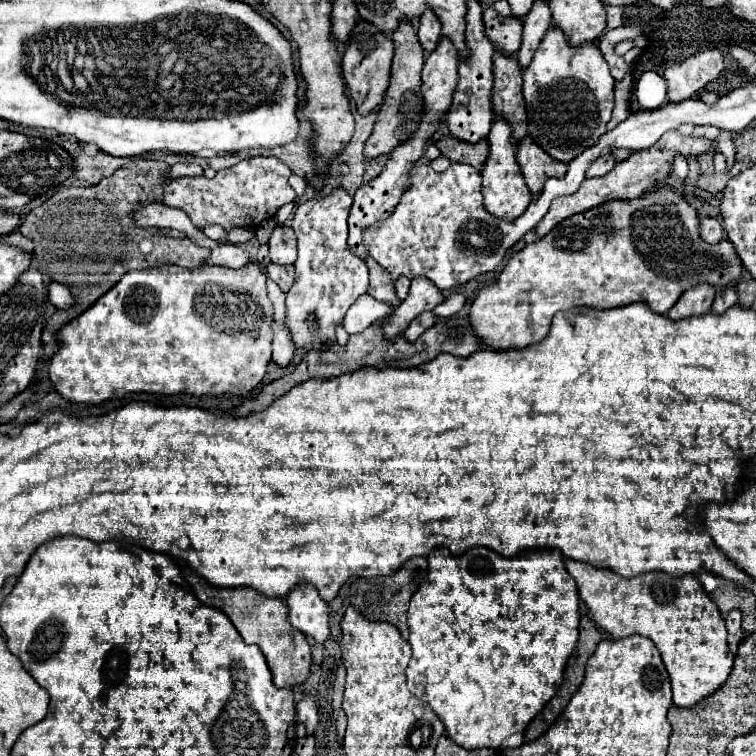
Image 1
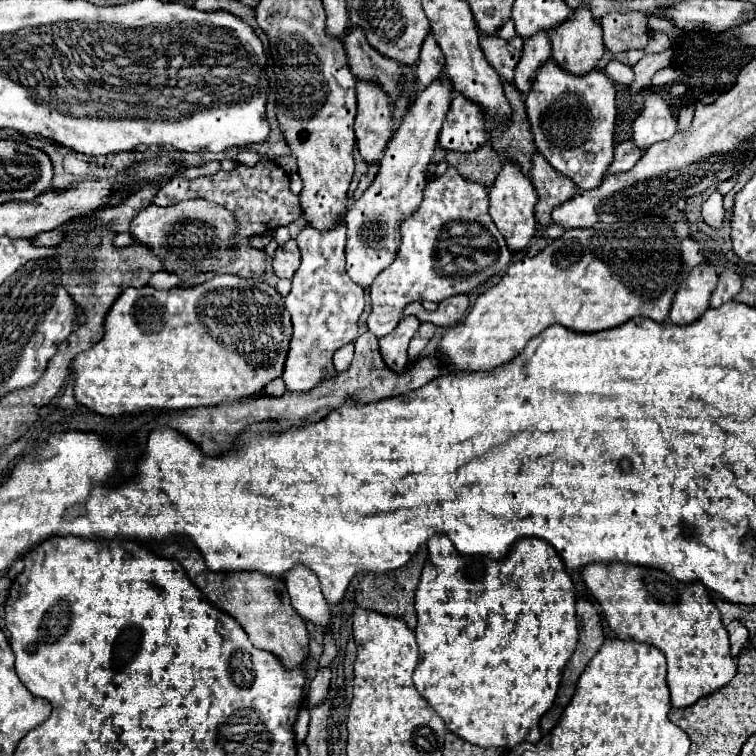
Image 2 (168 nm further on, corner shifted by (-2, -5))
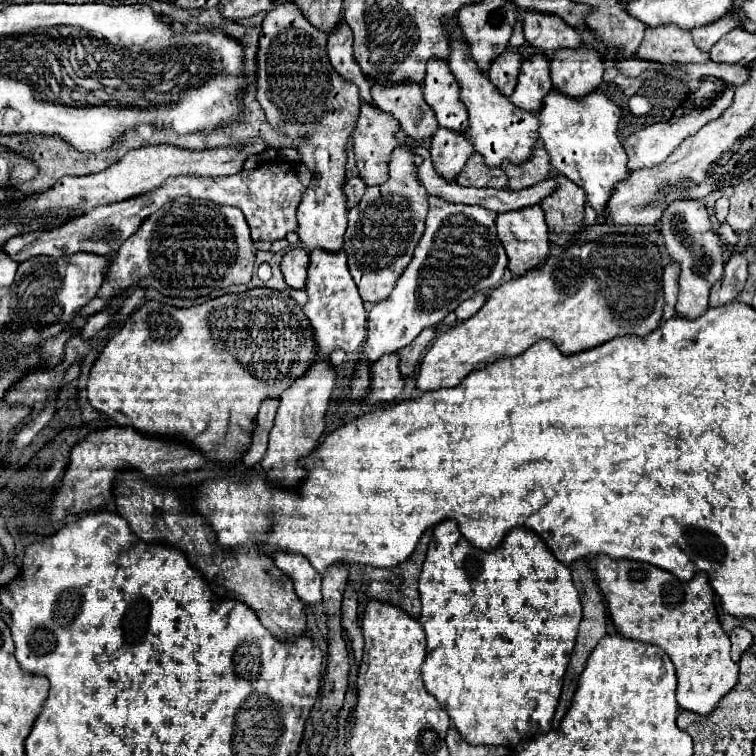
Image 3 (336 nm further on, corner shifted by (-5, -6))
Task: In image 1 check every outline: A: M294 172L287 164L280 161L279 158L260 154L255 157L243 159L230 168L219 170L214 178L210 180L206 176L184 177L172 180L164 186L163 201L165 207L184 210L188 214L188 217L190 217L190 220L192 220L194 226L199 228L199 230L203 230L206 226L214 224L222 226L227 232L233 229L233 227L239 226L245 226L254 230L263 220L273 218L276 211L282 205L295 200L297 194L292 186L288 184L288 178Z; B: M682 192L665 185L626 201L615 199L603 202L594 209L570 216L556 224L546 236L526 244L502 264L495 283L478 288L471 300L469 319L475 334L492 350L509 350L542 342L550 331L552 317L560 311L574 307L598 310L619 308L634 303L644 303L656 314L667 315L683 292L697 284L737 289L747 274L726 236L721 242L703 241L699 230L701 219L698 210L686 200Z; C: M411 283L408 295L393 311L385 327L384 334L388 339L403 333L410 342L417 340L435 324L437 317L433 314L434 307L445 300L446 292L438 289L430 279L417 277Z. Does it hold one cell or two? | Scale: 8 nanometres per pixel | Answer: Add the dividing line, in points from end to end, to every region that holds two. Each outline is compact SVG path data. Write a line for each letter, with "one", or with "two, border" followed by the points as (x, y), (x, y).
A: one
B: one
C: two, border (432, 311), (422, 311), (405, 328), (403, 333)

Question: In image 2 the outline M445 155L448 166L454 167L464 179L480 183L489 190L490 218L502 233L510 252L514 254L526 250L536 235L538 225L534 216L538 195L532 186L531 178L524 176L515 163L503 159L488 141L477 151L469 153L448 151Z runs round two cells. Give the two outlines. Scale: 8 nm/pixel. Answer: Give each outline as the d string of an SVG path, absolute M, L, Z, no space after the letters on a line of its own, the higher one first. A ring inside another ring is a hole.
M488 141L477 151L469 153L448 151L445 155L448 166L454 167L464 179L480 183L487 190L490 190L503 169L504 159Z
M503 160L503 169L489 190L489 214L498 231L502 233L512 254L526 250L536 235L537 221L534 216L538 195L531 178L524 176L519 166Z

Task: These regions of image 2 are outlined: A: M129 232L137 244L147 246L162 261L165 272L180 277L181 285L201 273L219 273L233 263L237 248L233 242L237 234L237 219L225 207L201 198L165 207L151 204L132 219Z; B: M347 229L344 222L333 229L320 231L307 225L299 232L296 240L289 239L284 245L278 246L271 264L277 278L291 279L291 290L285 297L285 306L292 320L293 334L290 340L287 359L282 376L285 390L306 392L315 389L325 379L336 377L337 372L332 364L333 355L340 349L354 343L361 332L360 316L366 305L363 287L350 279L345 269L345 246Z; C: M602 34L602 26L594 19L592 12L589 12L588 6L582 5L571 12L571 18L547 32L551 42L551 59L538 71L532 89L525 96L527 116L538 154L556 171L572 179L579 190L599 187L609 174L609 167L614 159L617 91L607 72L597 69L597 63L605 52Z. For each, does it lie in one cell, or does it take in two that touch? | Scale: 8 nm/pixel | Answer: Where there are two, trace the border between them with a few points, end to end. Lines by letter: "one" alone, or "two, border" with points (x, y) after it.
A: one
B: two, border (295, 240), (299, 249), (300, 262), (291, 279)
C: two, border (551, 57), (565, 70), (577, 75), (584, 74), (594, 67), (596, 68)

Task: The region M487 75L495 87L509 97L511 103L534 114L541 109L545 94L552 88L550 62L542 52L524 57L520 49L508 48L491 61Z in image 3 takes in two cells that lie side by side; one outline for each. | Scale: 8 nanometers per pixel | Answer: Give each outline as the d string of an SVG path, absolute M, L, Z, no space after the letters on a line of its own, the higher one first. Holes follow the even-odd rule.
M508 48L491 61L487 75L504 96L511 96L515 91L523 59L520 49Z
M536 53L531 56L524 57L521 64L521 69L518 75L518 81L515 91L509 97L511 103L522 108L527 112L536 113L543 105L545 94L552 88L552 81L550 78L550 62L544 53Z

